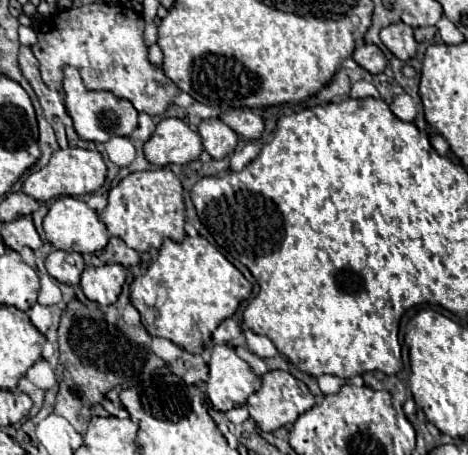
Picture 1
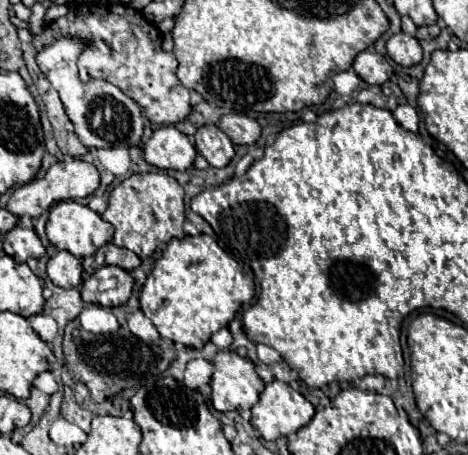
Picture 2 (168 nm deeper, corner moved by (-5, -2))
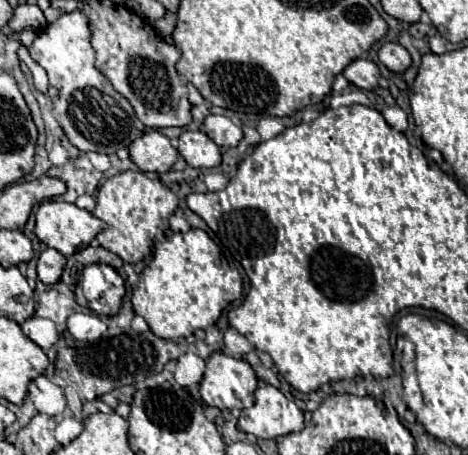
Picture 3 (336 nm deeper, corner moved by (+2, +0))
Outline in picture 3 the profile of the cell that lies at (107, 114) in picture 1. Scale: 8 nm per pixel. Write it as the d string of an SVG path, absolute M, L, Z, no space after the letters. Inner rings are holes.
M75 9L41 29L29 47L29 55L47 71L53 117L65 131L67 139L83 153L97 151L113 155L115 151L129 147L141 131L135 127L137 117L131 103L113 89L109 79L99 69L95 69L95 51L89 37L89 17Z

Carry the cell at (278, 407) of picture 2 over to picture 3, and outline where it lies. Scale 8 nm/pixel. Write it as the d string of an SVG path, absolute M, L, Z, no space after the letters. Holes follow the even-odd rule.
M265 383L255 391L255 405L251 409L243 409L237 421L239 431L251 433L259 439L275 439L301 431L303 427L305 421L301 409L279 389Z

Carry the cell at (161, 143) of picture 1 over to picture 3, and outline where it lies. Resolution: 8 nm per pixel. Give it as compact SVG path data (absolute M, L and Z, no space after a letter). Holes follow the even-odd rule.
M147 131L129 145L129 157L141 171L165 173L179 157L177 149L159 131Z

